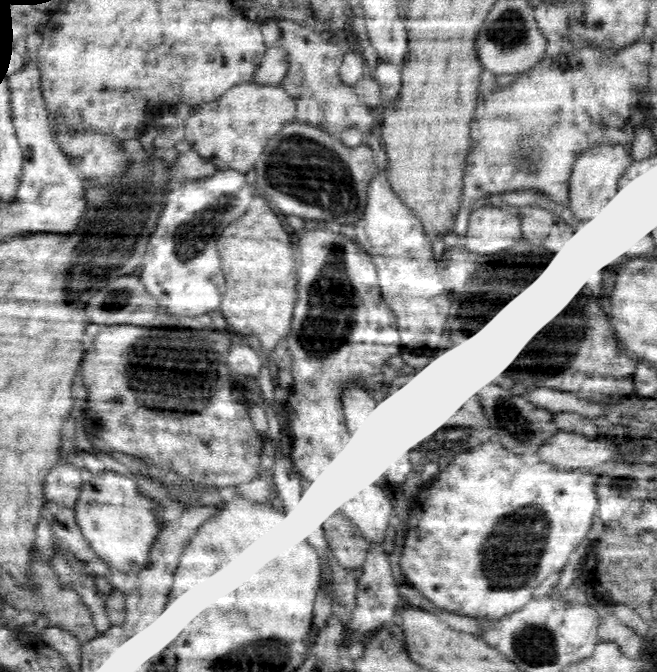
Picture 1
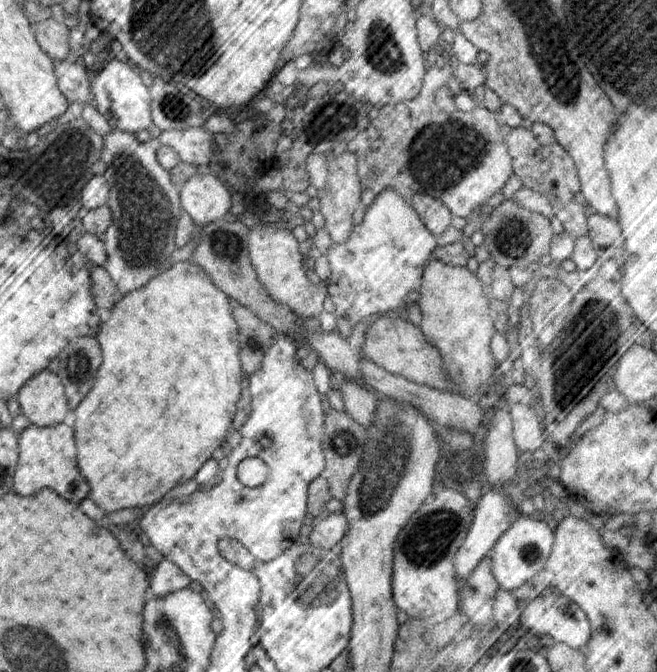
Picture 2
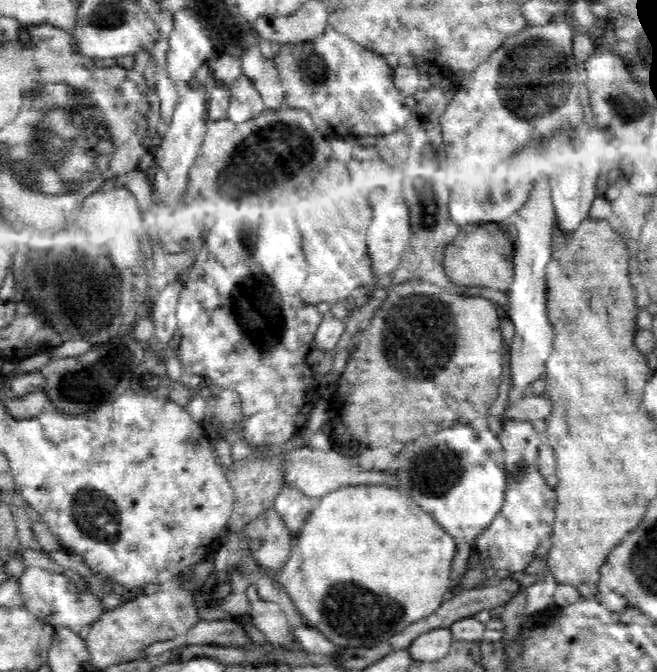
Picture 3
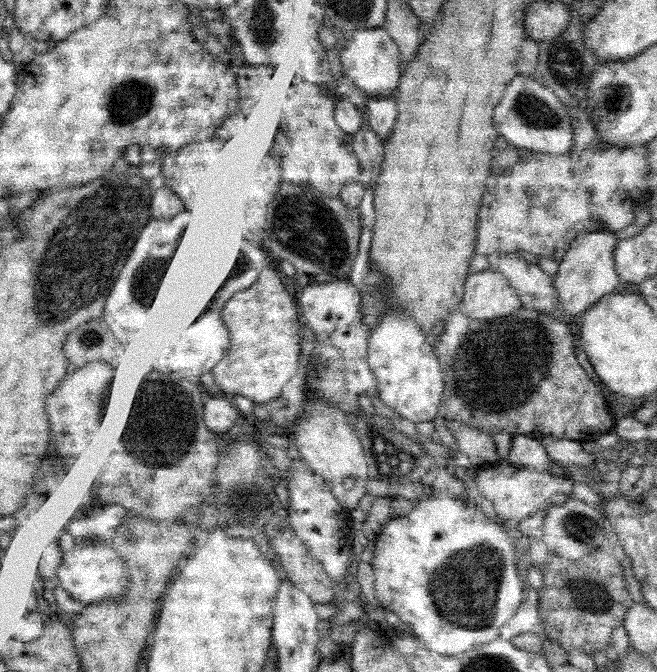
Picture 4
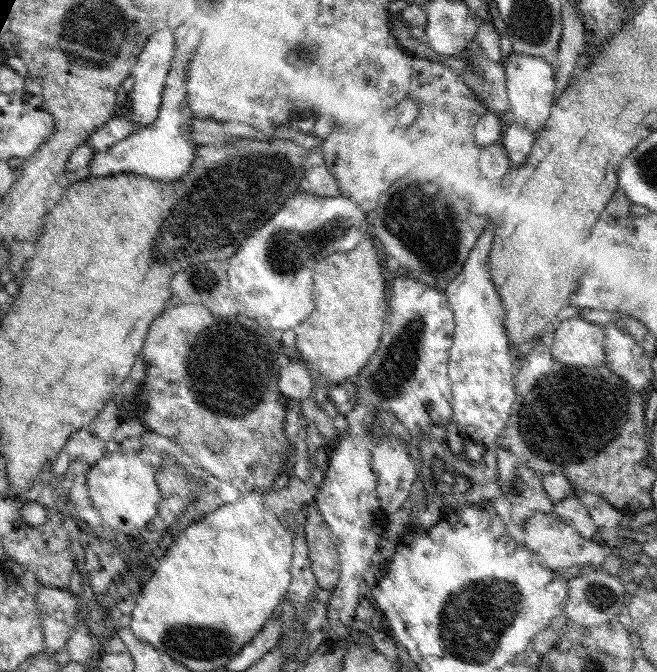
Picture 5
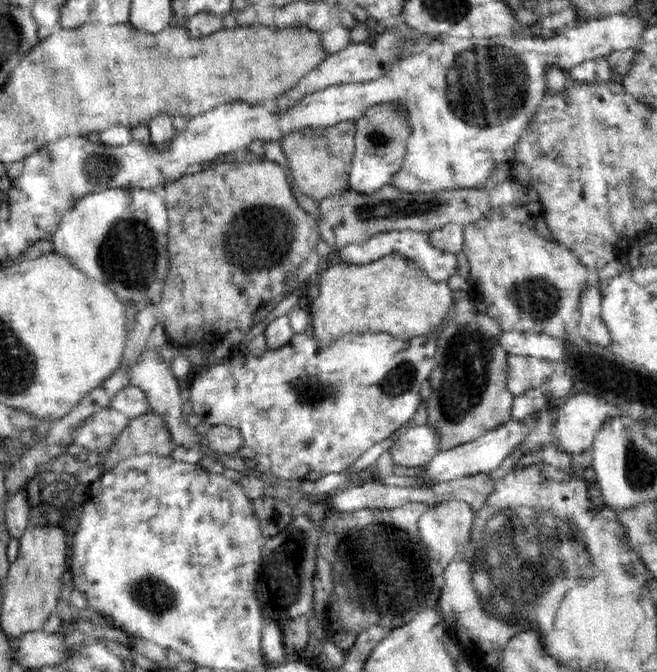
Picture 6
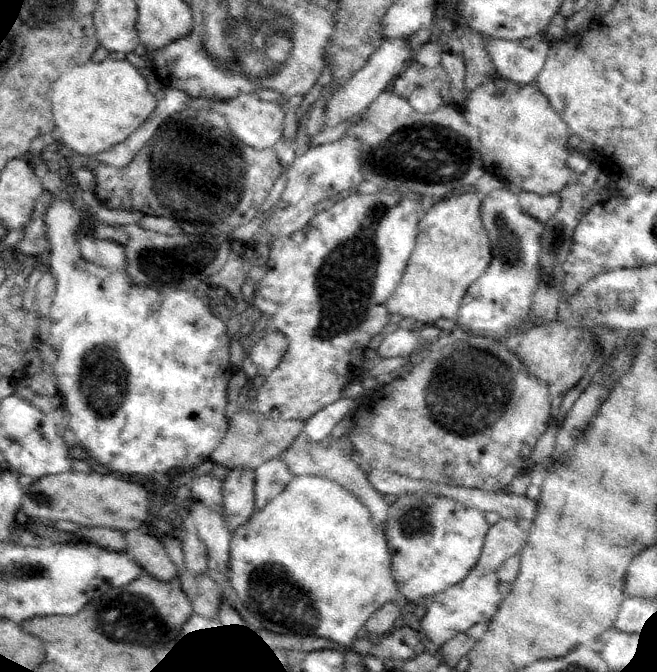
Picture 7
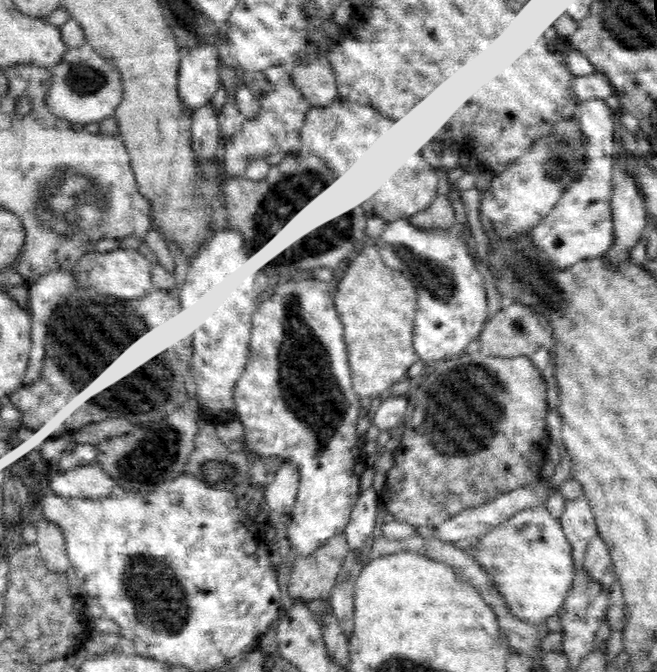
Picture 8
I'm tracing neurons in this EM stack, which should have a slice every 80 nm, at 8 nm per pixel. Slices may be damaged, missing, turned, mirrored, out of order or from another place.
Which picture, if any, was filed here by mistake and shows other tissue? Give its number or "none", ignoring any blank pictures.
2

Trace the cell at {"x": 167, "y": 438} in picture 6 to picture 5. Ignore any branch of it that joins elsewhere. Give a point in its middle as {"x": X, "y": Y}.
{"x": 323, "y": 556}

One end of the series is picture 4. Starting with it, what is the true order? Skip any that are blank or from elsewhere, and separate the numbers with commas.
4, 5, 1, 8, 7, 3, 6

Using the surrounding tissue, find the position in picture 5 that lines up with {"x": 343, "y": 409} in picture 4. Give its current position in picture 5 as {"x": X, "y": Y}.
{"x": 407, "y": 412}

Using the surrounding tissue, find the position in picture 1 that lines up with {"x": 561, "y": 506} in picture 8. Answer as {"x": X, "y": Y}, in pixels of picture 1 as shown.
{"x": 79, "y": 466}

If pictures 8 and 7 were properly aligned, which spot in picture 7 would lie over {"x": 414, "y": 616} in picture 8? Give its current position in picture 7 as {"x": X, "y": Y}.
{"x": 317, "y": 544}

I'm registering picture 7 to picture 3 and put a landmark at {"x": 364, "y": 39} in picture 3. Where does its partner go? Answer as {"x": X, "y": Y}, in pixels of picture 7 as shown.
{"x": 562, "y": 99}

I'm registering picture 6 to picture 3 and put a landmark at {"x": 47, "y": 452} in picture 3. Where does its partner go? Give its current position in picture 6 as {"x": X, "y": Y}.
{"x": 222, "y": 627}

